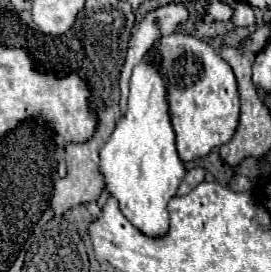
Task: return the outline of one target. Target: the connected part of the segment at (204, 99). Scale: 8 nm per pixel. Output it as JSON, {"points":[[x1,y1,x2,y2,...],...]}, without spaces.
{"points":[[191,34,163,36,155,48,159,74,165,80,177,152,183,162,193,162,227,144,239,124,239,94,231,66,203,40]]}

